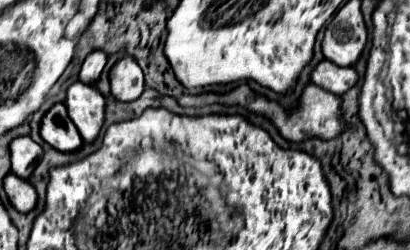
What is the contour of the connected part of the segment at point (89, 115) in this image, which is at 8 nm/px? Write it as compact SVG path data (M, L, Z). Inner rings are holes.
M74 82L66 90L66 110L80 136L92 142L104 122L104 96L90 84Z

